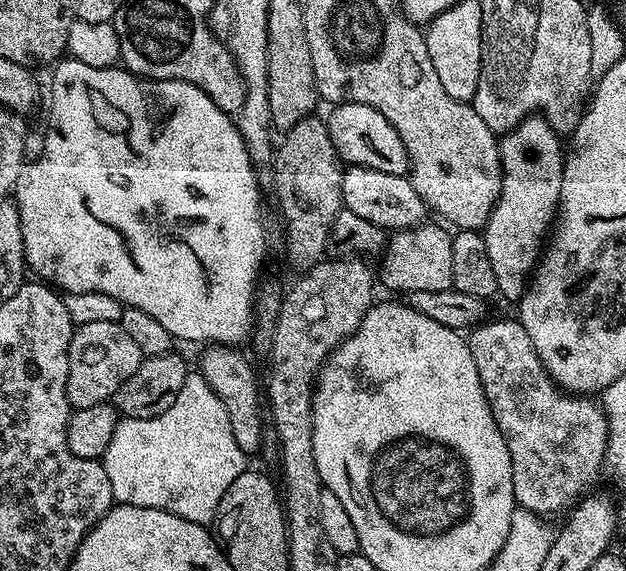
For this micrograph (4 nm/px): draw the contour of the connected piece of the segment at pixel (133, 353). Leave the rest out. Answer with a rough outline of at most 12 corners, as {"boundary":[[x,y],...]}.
{"boundary":[[118,322],[75,329],[66,394],[107,404],[146,357]]}

